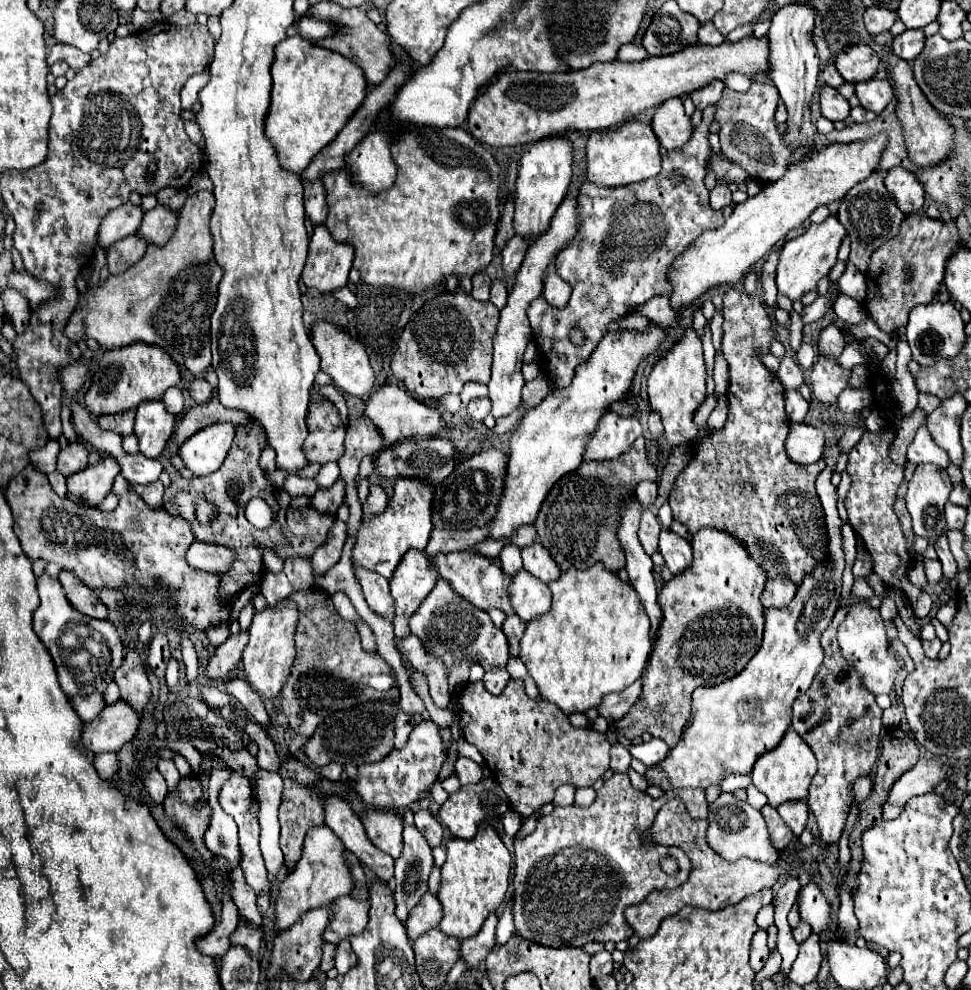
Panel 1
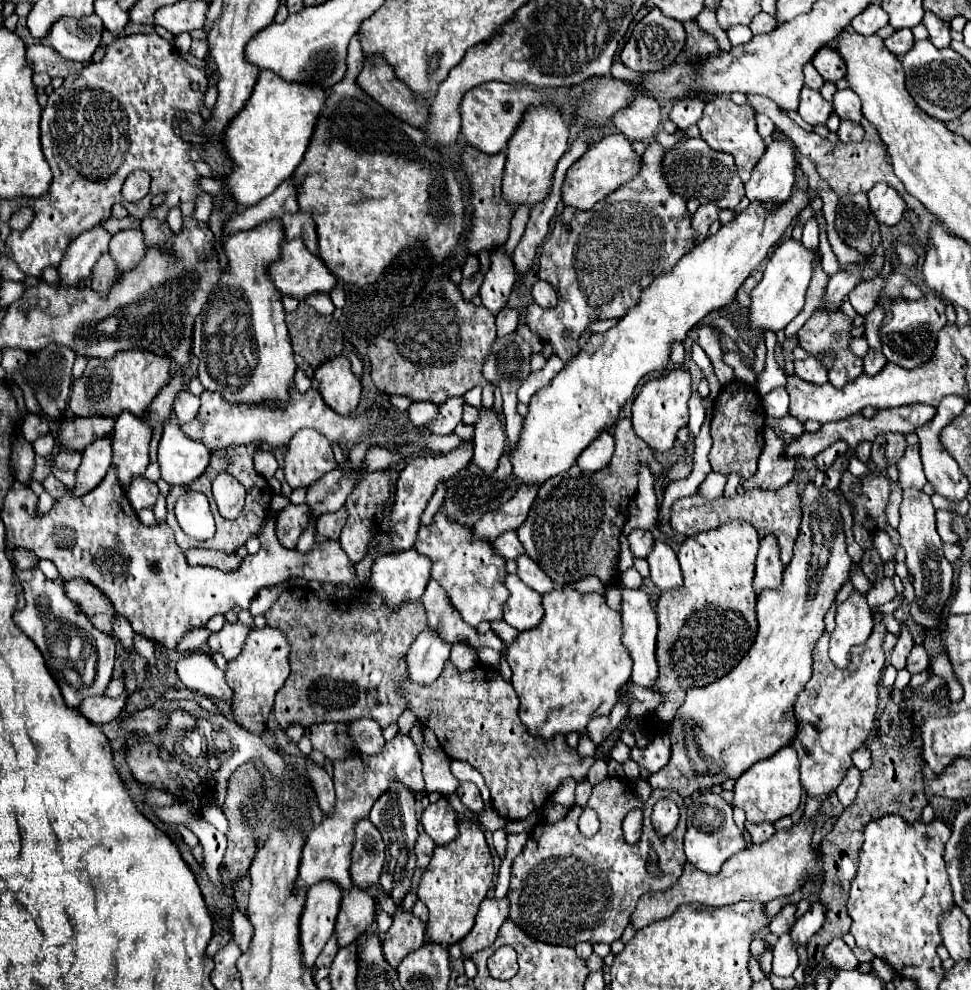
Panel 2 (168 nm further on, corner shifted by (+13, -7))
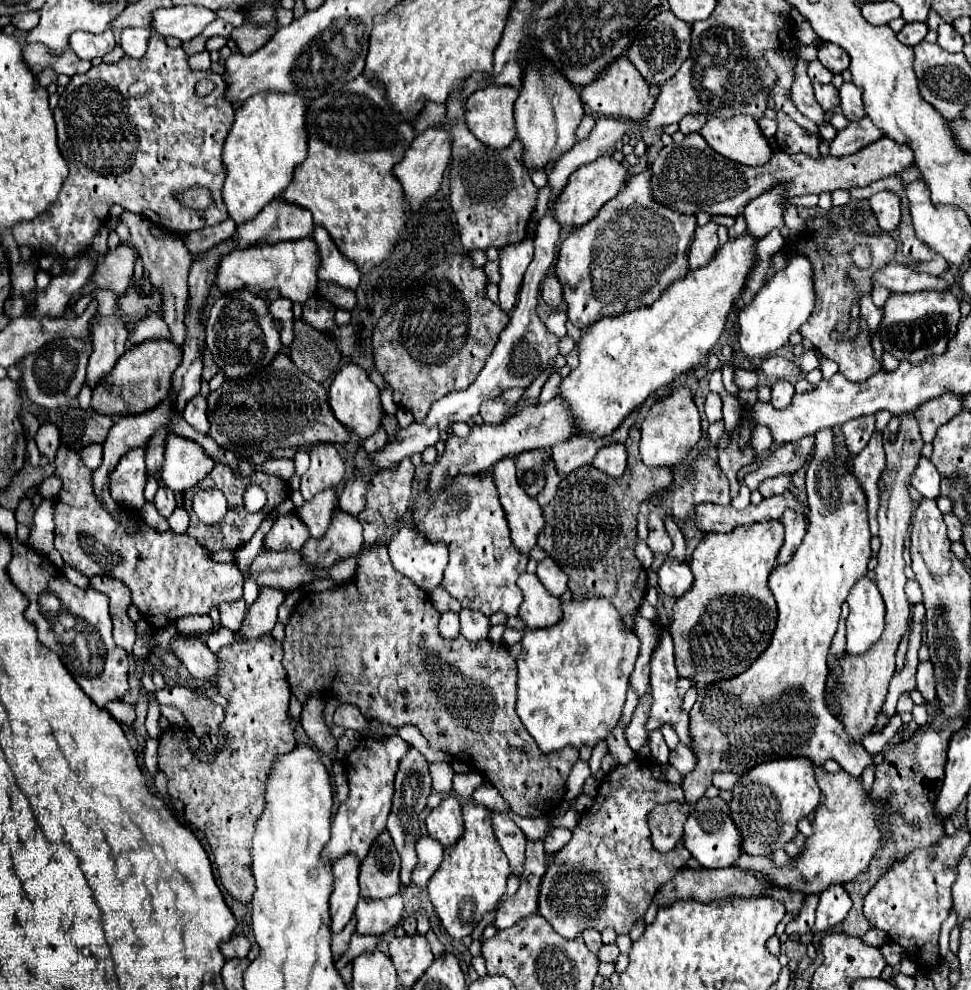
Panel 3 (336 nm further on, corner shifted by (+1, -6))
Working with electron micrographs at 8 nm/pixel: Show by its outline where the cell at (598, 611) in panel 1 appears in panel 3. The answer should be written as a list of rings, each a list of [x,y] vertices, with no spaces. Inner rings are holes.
[[[601,597],[563,603],[563,619],[541,631],[527,631],[521,639],[523,651],[517,657],[519,669],[519,693],[517,693],[517,715],[529,735],[537,741],[543,753],[553,753],[565,745],[581,749],[583,745],[595,747],[607,733],[619,723],[629,675],[637,661],[639,639],[629,631],[617,613],[617,609]]]

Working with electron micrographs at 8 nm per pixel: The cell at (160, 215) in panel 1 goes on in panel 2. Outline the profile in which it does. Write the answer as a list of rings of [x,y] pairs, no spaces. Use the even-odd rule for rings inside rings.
[[[139,228],[117,232],[109,244],[109,254],[113,256],[119,272],[129,272],[131,268],[135,268],[139,260],[143,260],[145,250],[145,238]]]

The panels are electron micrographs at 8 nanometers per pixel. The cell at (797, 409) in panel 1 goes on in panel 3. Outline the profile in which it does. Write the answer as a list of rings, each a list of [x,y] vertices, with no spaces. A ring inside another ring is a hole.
[[[779,379],[779,381],[775,381],[775,383],[771,385],[771,403],[773,403],[777,409],[787,407],[787,405],[791,403],[793,395],[795,395],[795,389],[793,389],[793,385],[791,385],[789,381],[785,381],[785,379]]]

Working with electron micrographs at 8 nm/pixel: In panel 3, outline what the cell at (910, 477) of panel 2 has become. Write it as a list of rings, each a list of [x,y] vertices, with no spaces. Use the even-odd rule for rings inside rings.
[[[921,457],[919,461],[919,467],[915,469],[915,475],[911,475],[911,485],[927,499],[937,499],[939,497],[939,481],[941,481],[941,475],[939,471],[935,469],[935,465]]]

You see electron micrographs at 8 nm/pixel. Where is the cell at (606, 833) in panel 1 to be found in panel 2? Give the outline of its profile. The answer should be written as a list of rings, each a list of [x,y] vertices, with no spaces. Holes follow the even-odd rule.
[[[605,778],[593,786],[587,806],[593,808],[601,820],[601,828],[593,838],[585,838],[579,832],[577,820],[583,808],[575,804],[569,814],[555,824],[541,820],[531,830],[525,848],[511,866],[511,884],[507,892],[509,920],[513,920],[533,940],[557,946],[575,946],[579,942],[611,944],[619,940],[623,930],[629,926],[629,916],[645,892],[665,892],[665,888],[671,888],[683,874],[683,864],[687,860],[683,854],[687,806],[677,792],[653,790],[649,800],[641,804],[625,780]],[[667,796],[671,796],[681,808],[681,820],[671,836],[659,840],[649,818],[653,804]],[[635,808],[643,808],[645,820],[641,840],[631,846],[623,840],[621,822],[625,814]],[[649,850],[655,850],[659,856],[663,872],[659,878],[653,878],[645,868]]]

